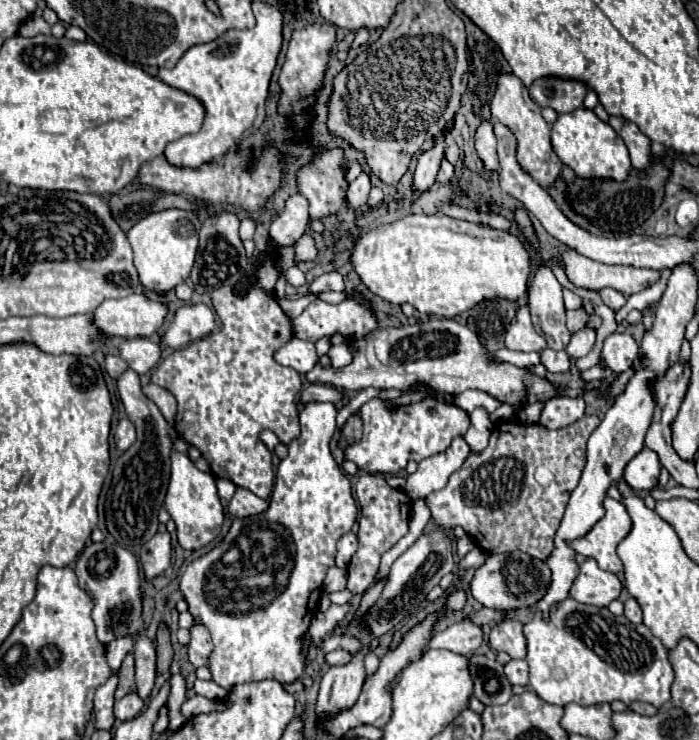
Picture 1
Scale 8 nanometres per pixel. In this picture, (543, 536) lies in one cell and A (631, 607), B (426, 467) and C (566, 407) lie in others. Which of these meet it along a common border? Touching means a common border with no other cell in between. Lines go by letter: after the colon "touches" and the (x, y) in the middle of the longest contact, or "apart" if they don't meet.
A: apart
B: touches (449, 476)
C: touches (560, 428)

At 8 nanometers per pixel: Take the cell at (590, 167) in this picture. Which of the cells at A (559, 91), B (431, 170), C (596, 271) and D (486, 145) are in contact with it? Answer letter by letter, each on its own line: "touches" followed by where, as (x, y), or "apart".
A: touches (571, 110)
B: apart
C: apart
D: apart

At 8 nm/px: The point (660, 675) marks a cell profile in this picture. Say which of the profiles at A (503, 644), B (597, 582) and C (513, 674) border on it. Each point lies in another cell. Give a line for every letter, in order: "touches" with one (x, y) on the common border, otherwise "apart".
A: touches (526, 641)
B: touches (587, 604)
C: touches (528, 671)

